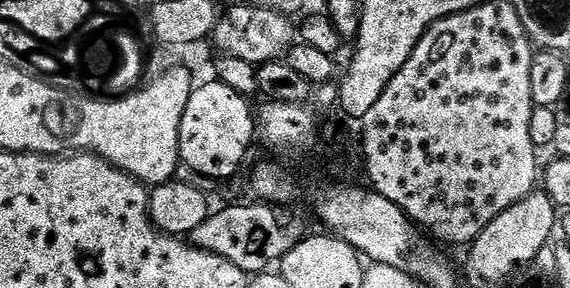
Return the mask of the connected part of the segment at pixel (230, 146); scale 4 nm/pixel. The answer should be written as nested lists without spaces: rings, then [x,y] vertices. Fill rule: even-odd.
[[[211,78],[208,84],[194,89],[189,98],[189,106],[185,106],[185,114],[181,118],[179,131],[179,158],[184,169],[192,168],[199,176],[208,176],[211,180],[227,180],[243,164],[247,151],[251,148],[251,139],[257,136],[257,116],[249,105],[248,97],[237,94],[237,90],[229,90],[221,81]]]

